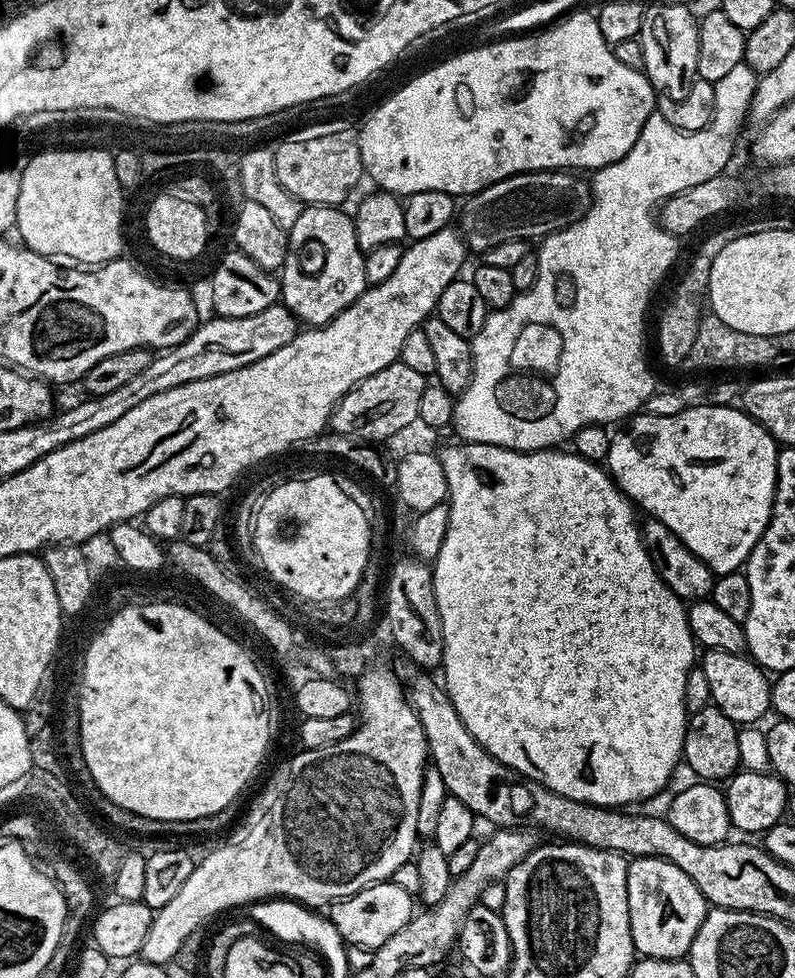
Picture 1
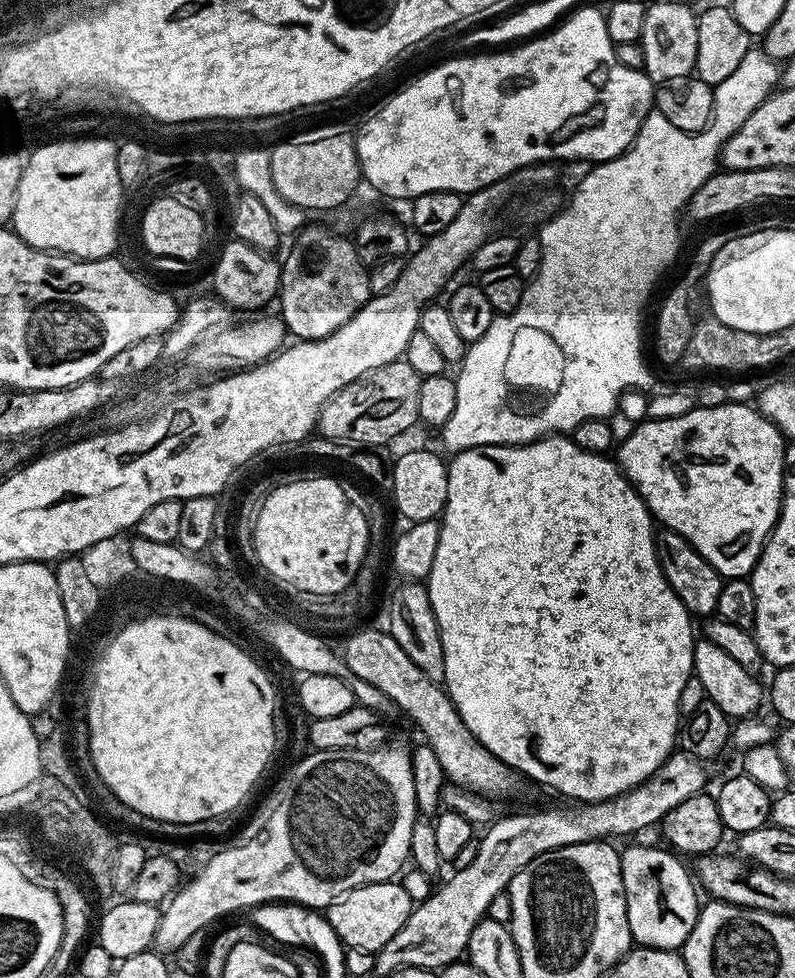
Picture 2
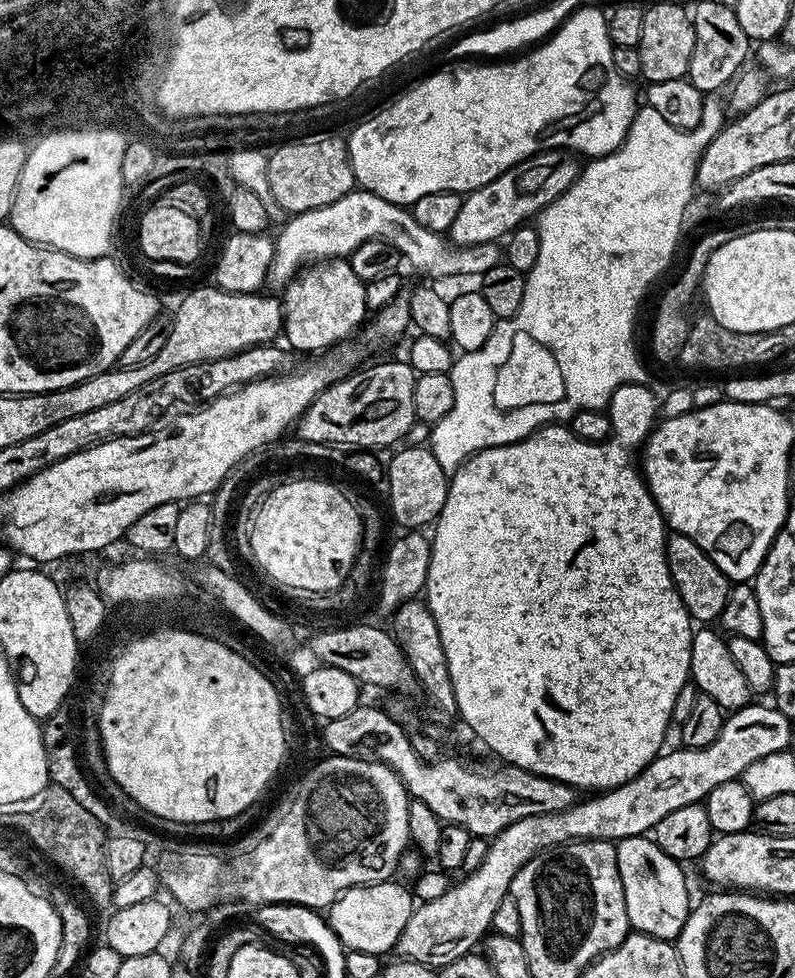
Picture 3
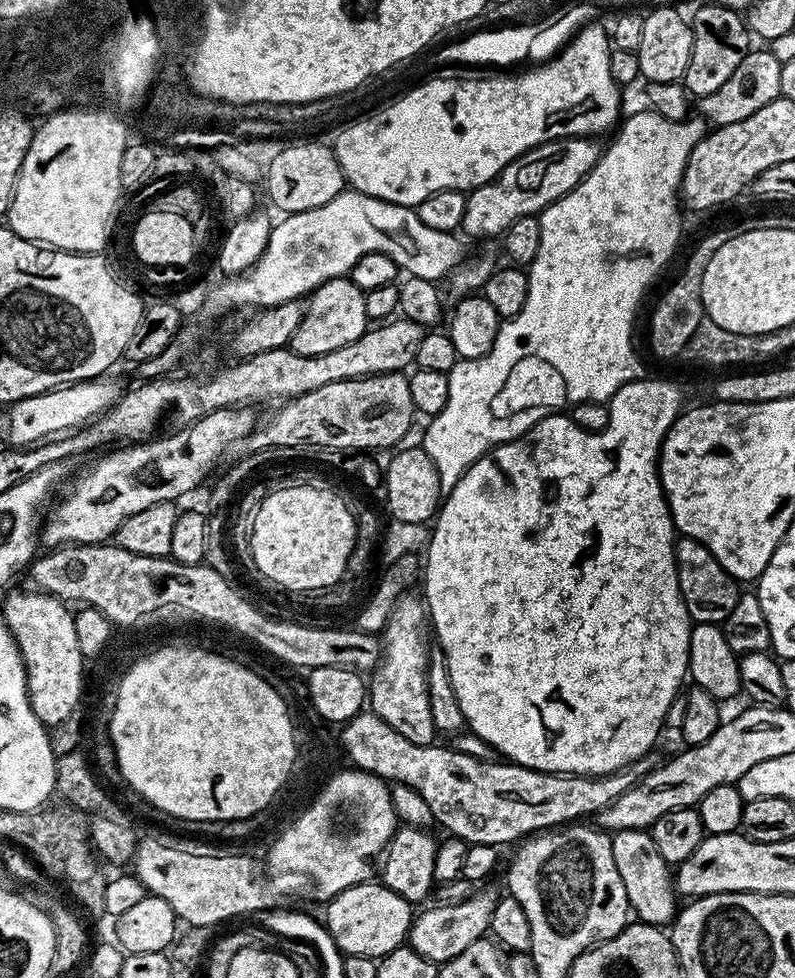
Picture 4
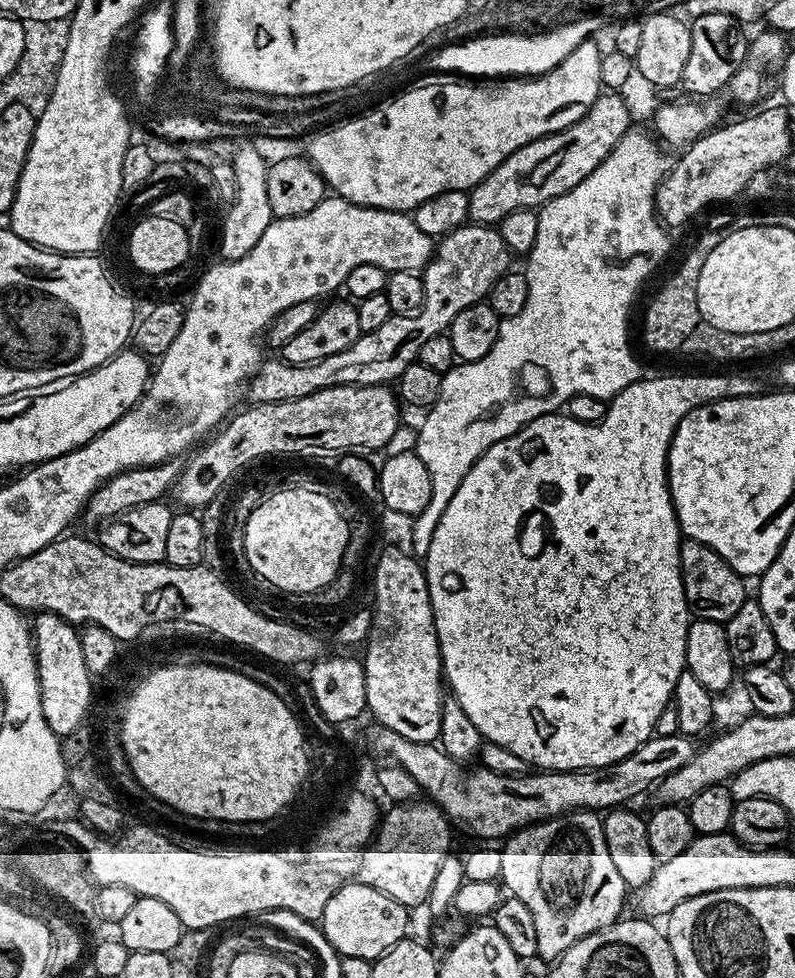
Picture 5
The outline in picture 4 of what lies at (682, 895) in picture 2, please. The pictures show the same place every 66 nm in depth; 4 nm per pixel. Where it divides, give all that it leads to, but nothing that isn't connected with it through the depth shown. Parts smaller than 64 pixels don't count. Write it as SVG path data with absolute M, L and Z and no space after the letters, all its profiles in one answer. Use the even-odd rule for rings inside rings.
M622 830L611 833L612 849L614 850L614 862L618 866L618 874L622 874L622 886L626 886L626 898L628 907L634 913L637 921L654 924L657 926L671 925L677 911L678 893L674 887L674 876L670 866L658 854L658 846L654 846L654 838L648 830Z

